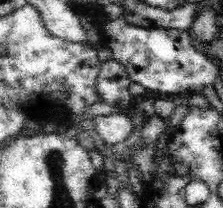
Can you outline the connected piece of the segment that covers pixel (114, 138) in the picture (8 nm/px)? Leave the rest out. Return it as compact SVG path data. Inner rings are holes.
M130 112L111 113L108 116L99 115L90 119L96 129L96 134L104 142L105 148L122 142L130 135L133 121Z

